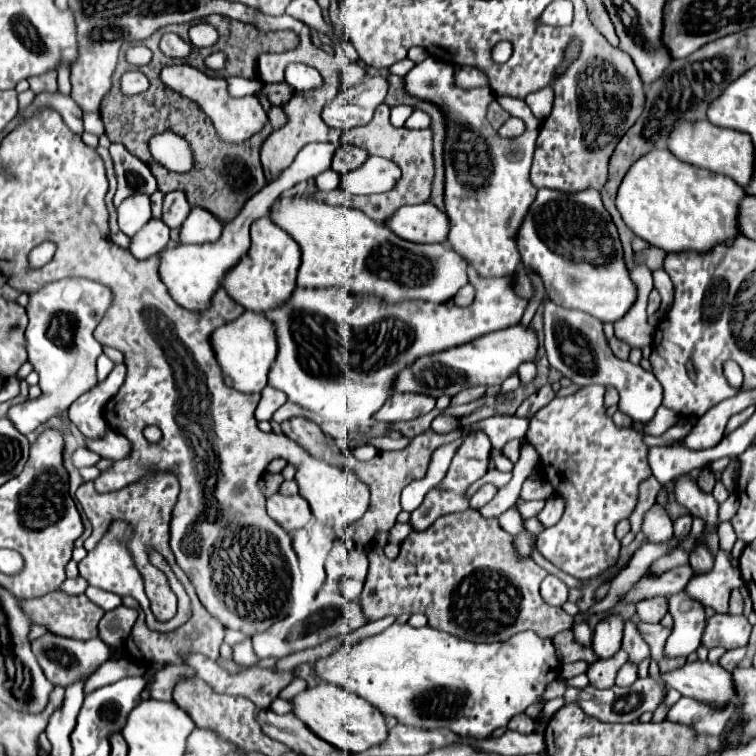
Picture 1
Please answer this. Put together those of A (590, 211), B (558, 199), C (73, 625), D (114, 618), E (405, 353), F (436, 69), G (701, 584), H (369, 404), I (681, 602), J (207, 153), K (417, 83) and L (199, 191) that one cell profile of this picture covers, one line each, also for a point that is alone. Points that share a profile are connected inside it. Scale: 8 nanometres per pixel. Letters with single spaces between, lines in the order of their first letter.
A B
C
D
E H
F K
G
I
J L

